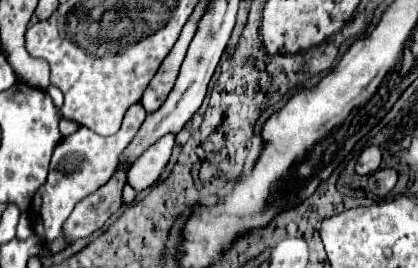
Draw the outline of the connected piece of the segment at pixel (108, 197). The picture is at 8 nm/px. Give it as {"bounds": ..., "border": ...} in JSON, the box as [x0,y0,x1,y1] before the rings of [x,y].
{"bounds":[65,163,127,239],"border":[[[123,163],[117,165],[113,177],[73,209],[73,213],[65,223],[65,233],[71,239],[79,239],[95,233],[123,205],[123,187],[127,183],[125,169],[127,167],[123,167]]]}

